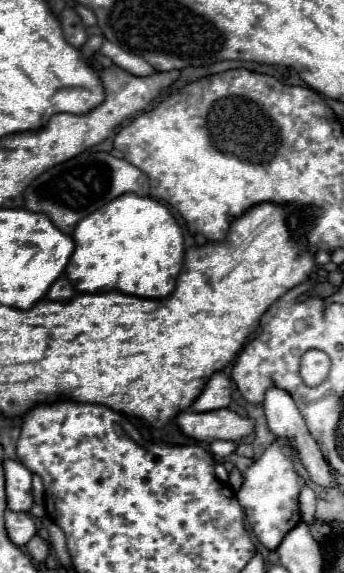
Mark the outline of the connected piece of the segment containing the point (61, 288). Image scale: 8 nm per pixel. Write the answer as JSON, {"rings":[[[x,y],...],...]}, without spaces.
{"rings":[[[62,275],[62,277],[58,277],[54,283],[52,283],[52,287],[50,287],[50,291],[48,291],[48,299],[50,301],[68,301],[68,299],[72,299],[74,297],[74,287],[72,287],[72,283]]]}

